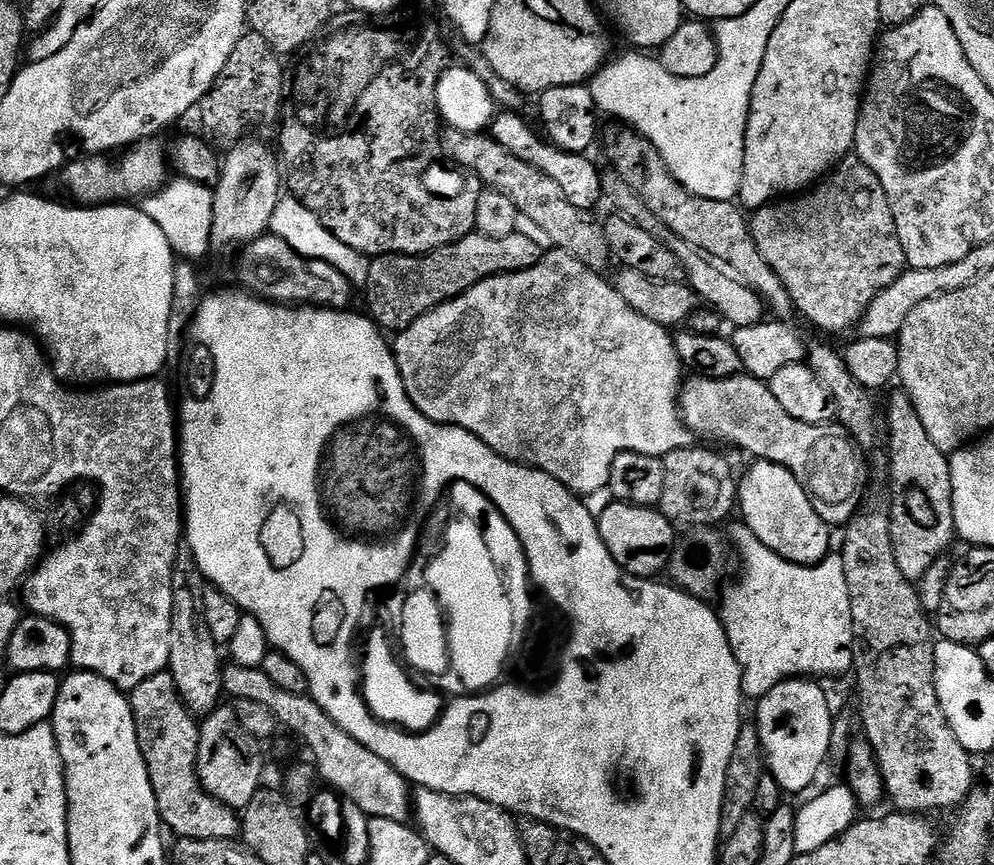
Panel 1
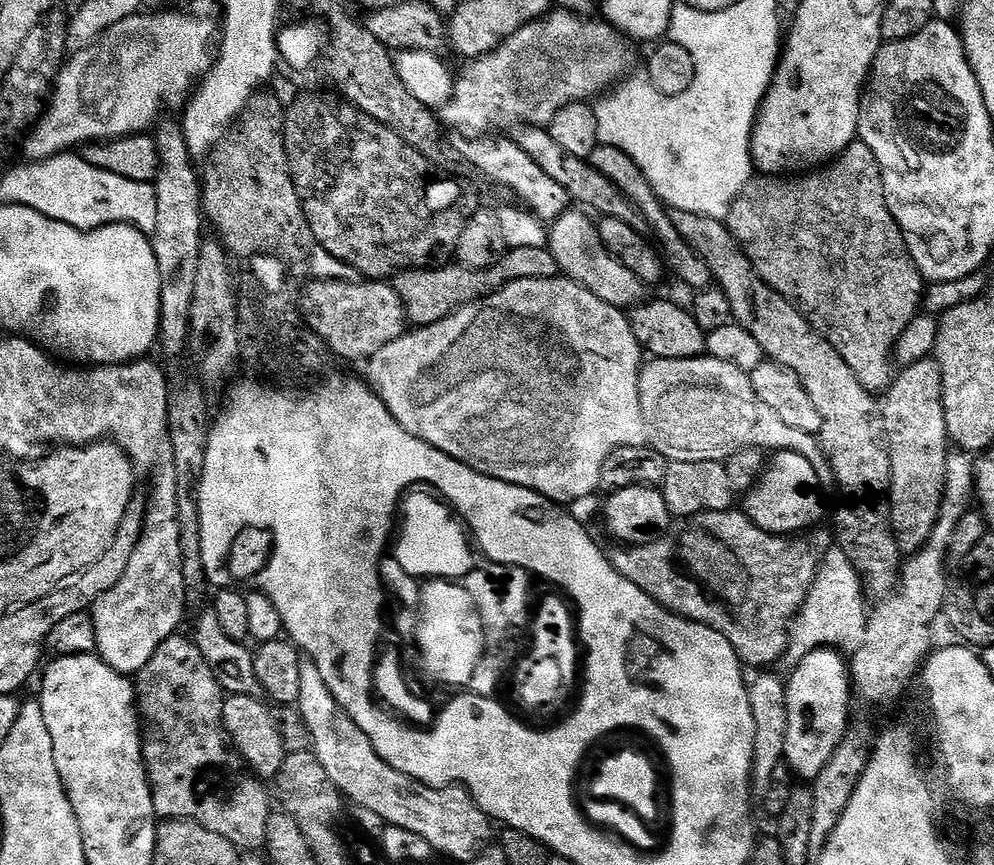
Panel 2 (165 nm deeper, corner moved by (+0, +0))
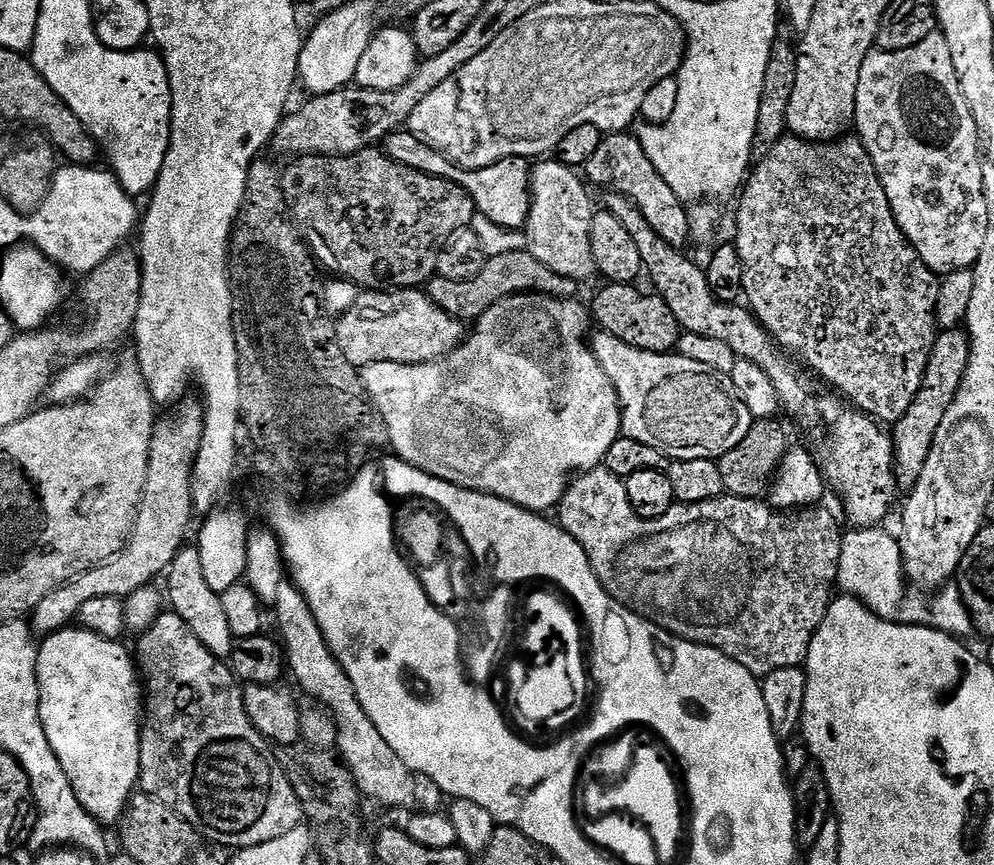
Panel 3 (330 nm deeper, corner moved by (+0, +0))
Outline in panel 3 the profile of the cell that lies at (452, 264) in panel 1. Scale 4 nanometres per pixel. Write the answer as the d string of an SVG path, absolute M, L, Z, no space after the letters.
M525 250L523 252L511 252L510 254L487 257L482 270L478 270L478 274L474 274L474 278L469 280L451 280L450 278L435 275L426 285L426 294L437 306L442 310L446 310L446 314L450 314L453 320L474 322L482 313L490 310L490 306L494 306L494 302L502 302L502 298L507 296L517 296L523 292L536 292L540 296L572 298L577 295L576 288L578 288L577 281L566 278L562 274L554 274L554 270L550 270L550 266L542 266L542 262L538 262L538 258L534 258Z

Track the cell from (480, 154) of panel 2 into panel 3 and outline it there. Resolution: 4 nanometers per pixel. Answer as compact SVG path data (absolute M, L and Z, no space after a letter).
M397 130L385 136L382 151L384 155L402 166L410 166L422 174L437 176L462 186L462 190L466 190L476 203L477 213L490 218L490 222L496 222L498 226L520 230L528 223L532 205L532 168L523 156L502 158L485 168L459 168L457 164L447 160L441 152L430 147L425 140L418 139L407 130Z

